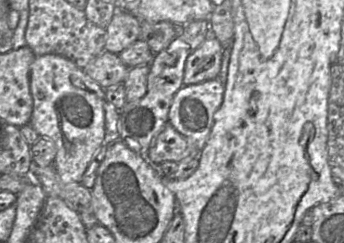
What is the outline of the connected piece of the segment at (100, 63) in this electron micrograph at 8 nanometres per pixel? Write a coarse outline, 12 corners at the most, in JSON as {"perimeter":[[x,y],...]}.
{"perimeter":[[105,50],[83,68],[104,89],[123,83],[129,69]]}

